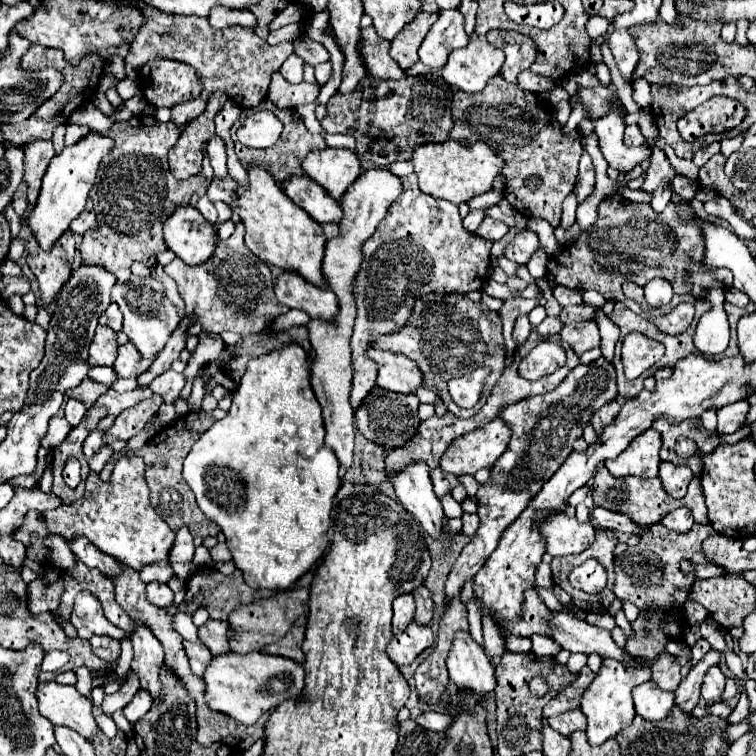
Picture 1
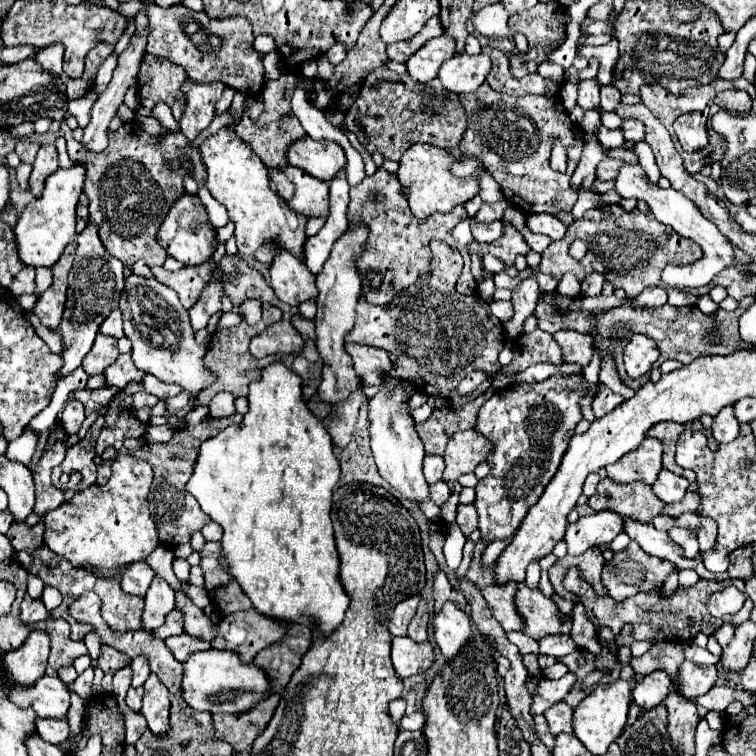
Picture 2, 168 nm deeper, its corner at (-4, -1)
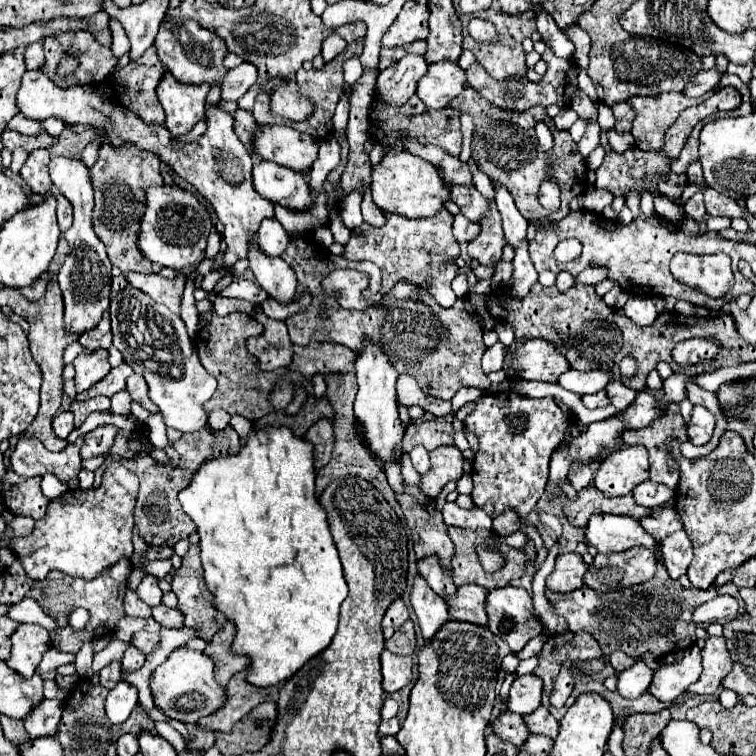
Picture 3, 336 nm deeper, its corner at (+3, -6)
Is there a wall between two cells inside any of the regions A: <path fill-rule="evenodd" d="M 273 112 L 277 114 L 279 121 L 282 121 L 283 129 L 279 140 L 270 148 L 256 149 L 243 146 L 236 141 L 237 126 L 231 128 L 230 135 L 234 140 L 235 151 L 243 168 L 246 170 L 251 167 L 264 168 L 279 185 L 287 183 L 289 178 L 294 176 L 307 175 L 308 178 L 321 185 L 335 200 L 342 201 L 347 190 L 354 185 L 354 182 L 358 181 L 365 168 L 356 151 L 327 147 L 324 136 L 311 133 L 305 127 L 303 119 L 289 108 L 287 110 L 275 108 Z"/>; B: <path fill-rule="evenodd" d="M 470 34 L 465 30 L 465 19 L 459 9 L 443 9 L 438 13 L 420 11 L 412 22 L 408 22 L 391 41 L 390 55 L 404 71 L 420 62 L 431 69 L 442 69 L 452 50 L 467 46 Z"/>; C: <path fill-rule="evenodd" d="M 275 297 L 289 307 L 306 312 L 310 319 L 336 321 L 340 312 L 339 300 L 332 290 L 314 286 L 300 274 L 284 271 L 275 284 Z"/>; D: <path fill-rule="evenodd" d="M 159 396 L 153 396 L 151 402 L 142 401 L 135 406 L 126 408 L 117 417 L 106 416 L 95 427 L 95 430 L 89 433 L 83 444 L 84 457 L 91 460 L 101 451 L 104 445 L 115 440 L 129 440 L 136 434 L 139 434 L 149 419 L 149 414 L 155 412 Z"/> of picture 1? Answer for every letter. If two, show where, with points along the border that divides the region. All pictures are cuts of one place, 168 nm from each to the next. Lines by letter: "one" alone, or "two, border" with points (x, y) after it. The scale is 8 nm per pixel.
A: two, border (326, 147), (312, 150), (302, 160), (301, 167), (305, 174)
B: two, border (438, 13), (436, 20), (430, 26), (418, 47), (417, 55), (420, 61)
C: one
D: two, border (115, 417), (104, 434), (104, 444)

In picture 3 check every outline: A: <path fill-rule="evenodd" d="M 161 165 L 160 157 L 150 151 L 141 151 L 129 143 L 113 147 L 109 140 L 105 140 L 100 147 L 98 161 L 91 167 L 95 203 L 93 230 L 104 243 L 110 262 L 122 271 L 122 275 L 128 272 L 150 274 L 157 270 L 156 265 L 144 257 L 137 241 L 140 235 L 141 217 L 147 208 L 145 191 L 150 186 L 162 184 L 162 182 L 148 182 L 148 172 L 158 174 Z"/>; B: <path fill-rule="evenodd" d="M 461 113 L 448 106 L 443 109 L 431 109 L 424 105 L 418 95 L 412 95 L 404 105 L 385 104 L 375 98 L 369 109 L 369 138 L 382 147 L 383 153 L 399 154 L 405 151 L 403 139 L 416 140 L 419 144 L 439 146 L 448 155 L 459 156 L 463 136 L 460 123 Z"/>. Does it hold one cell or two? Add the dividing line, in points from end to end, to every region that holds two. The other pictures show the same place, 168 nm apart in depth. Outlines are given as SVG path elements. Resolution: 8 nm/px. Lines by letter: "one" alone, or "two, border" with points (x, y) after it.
A: one
B: one

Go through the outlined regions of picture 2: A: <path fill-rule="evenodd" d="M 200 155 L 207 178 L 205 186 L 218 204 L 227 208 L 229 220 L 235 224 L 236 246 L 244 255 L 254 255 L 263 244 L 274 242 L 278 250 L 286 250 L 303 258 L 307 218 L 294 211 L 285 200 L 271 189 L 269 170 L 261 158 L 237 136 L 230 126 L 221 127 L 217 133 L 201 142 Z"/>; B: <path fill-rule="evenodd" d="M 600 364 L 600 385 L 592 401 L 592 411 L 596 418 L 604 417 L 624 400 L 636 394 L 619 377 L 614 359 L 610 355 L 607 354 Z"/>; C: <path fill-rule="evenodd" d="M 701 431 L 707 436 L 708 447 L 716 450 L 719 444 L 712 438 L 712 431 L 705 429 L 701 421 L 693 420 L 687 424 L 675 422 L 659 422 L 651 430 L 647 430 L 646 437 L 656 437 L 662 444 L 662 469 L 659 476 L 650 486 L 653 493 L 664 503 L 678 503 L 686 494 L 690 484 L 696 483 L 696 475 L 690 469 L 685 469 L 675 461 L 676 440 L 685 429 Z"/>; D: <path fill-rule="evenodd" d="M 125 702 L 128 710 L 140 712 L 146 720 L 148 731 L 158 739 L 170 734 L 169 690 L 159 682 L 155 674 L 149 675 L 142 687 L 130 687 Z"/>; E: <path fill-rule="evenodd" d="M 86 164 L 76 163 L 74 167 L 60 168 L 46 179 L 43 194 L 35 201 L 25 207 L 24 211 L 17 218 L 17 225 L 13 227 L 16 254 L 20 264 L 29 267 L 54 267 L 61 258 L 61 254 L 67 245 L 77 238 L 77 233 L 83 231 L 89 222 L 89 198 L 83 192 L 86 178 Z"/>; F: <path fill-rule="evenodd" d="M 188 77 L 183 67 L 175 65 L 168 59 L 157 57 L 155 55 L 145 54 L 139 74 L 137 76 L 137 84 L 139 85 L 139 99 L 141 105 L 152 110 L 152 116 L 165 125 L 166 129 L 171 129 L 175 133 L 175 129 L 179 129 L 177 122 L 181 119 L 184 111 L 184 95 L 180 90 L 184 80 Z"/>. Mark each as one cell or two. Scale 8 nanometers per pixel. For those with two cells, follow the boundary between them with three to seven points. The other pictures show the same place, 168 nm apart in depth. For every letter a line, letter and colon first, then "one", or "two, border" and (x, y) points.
A: one
B: two, border (600, 384), (608, 386), (624, 399)
C: two, border (662, 469), (664, 468), (667, 471), (682, 476), (689, 484)
D: two, border (142, 685), (143, 693), (141, 695), (140, 711)
E: two, border (82, 191), (75, 207), (75, 230), (77, 232)
F: two, border (151, 109), (161, 101), (167, 106), (177, 121)

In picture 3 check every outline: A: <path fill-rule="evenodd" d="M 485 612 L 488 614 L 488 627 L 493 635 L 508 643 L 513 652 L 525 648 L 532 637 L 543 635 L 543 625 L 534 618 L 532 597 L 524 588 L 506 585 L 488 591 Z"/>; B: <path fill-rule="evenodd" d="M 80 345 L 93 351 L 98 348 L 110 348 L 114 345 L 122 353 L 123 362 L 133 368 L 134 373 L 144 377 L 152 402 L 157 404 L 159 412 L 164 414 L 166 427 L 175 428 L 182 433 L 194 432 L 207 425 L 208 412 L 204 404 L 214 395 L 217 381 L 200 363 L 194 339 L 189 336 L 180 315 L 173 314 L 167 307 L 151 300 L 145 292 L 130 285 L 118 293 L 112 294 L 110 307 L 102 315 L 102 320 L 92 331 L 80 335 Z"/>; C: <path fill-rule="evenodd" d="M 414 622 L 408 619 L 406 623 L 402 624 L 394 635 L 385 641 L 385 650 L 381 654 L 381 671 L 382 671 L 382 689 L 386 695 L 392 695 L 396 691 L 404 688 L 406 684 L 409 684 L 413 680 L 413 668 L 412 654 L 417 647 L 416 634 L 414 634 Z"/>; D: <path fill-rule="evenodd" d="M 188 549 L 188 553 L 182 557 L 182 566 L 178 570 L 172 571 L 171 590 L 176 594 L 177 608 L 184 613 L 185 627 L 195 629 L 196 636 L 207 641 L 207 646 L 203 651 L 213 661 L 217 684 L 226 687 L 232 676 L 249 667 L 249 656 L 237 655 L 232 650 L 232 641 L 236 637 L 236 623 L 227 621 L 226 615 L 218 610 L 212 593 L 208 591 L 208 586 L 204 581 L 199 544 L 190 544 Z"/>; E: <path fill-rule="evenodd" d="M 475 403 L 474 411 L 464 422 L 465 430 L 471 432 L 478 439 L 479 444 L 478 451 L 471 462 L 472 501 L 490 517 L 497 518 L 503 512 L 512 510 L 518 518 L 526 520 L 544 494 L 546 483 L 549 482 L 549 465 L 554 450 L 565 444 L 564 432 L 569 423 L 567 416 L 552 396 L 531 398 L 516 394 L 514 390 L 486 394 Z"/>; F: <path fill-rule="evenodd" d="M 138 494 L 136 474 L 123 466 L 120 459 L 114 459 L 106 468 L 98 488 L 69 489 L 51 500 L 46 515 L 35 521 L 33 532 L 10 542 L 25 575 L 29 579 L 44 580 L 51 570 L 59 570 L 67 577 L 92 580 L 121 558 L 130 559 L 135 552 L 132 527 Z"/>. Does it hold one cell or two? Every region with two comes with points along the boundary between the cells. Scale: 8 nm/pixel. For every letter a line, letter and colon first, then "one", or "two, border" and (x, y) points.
A: one
B: two, border (108, 310), (110, 327), (113, 344)
C: two, border (385, 649), (399, 654), (411, 655)
D: two, border (226, 620), (217, 631), (207, 641)
E: one
F: one

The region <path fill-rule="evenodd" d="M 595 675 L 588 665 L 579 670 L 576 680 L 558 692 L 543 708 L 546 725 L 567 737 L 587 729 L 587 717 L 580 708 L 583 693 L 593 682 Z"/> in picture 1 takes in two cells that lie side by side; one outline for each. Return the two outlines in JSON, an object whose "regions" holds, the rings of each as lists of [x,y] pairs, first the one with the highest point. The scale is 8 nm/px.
{"regions":[[[[584,666],[578,672],[576,680],[566,688],[563,688],[557,696],[554,696],[543,708],[543,719],[558,716],[559,714],[567,713],[581,708],[583,693],[589,688],[596,674],[591,672],[589,666]]],[[[578,709],[548,718],[546,719],[546,725],[562,734],[562,736],[568,737],[577,731],[587,729],[587,717],[581,709]]]]}

